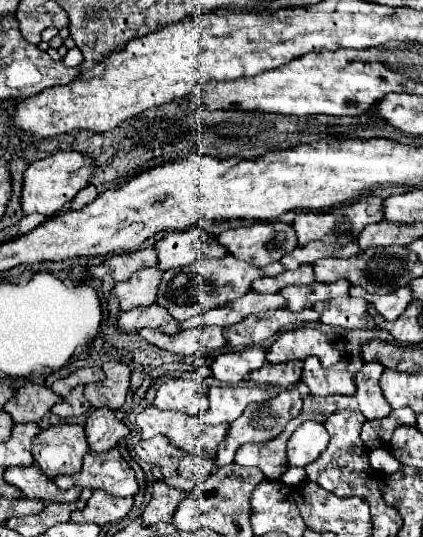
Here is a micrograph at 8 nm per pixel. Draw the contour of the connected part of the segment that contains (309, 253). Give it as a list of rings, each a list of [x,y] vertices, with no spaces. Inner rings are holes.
[[[352,241],[352,245],[346,247],[336,247],[336,245],[324,245],[324,243],[312,243],[306,247],[296,247],[292,253],[286,253],[280,263],[284,269],[298,269],[302,263],[312,263],[322,257],[338,257],[338,259],[348,259],[360,253],[362,249]]]

